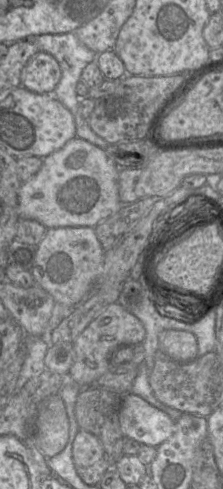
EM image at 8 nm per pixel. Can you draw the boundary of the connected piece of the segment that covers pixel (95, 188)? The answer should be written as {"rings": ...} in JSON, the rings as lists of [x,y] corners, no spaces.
{"rings":[[[74,137],[59,150],[44,157],[40,170],[31,179],[22,183],[18,193],[19,217],[36,220],[46,228],[95,227],[116,213],[123,205],[119,198],[119,171],[104,149]]]}

